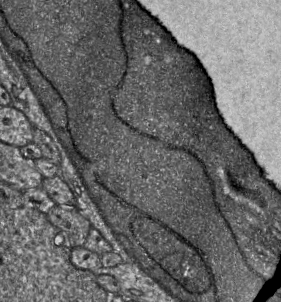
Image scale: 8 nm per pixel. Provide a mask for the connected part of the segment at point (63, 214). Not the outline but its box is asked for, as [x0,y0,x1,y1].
[47,205,91,248]

